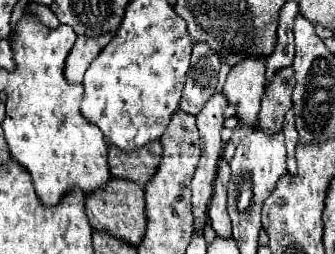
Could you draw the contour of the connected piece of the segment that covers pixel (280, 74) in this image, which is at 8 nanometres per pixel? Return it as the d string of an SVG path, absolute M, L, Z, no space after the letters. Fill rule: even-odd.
M282 67L274 73L272 81L264 89L262 107L258 115L258 125L270 131L282 127L284 113L292 107L292 89L294 89L294 71L292 67Z

